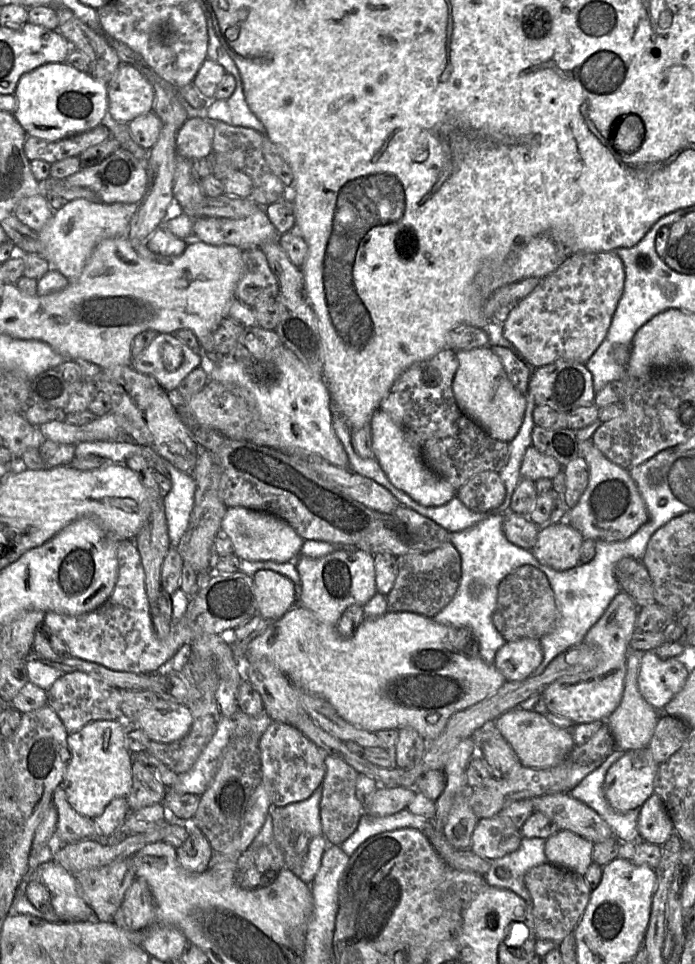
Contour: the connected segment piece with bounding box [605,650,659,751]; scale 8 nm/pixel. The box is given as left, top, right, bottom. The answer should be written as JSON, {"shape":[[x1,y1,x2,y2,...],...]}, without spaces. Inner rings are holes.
{"shape":[[630,650,627,656,627,673,622,700,615,711,605,720,614,738,615,747,629,751,648,746,659,720,657,709,654,709,638,688,638,672,642,651]]}

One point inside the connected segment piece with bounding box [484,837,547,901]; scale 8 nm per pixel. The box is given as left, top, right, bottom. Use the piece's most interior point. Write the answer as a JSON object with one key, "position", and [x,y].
{"position":[531,852]}

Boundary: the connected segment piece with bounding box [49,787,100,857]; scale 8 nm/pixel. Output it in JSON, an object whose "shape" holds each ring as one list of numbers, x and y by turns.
{"shape":[[62,787,53,792,52,804,57,811,57,825,49,841,52,857,66,844,85,839,100,839,93,818,76,812,69,804]]}

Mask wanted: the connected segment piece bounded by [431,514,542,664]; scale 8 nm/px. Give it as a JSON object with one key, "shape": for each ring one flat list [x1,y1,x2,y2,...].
{"shape":[[493,514,466,530,450,533,450,541,461,557,461,580,449,604,431,617,456,629,471,629,479,643,479,656,490,664,494,664,496,652,507,642,492,621,492,615,497,610,500,582,522,565,532,565,539,570,542,567,531,550,521,548,506,538,503,532,504,516]]}

